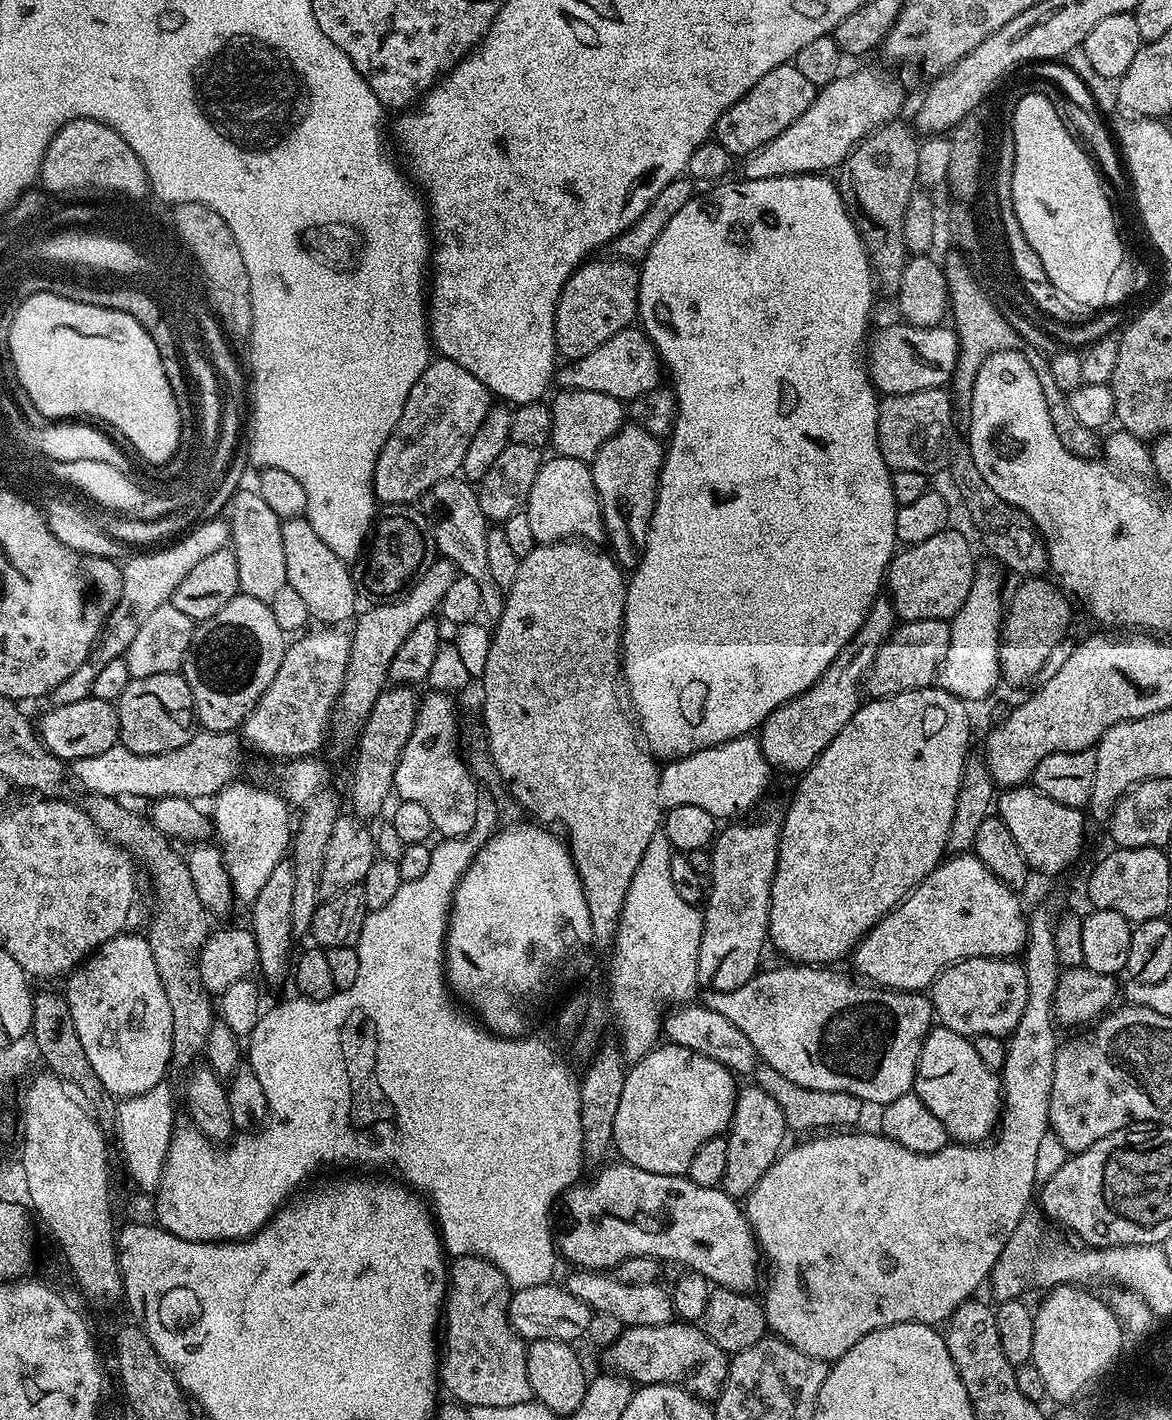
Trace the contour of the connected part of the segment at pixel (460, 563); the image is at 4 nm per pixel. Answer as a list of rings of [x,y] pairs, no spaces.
[[[448,477],[432,487],[430,496],[440,502],[444,510],[444,516],[432,528],[434,546],[439,550],[437,553],[452,561],[461,575],[473,578],[478,583],[480,593],[484,591],[484,584],[496,584],[491,577],[490,562],[487,561],[488,519],[482,514],[477,489],[461,477]]]

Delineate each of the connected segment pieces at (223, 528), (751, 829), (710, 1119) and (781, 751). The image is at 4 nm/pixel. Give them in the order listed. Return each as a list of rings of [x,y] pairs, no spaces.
[[[220,518],[205,519],[203,523],[198,525],[189,536],[181,535],[175,542],[157,547],[155,550],[141,550],[123,561],[122,594],[111,609],[112,617],[109,620],[107,617],[106,627],[98,643],[93,647],[92,653],[88,655],[88,660],[82,662],[82,666],[78,666],[78,670],[74,670],[74,674],[70,674],[66,682],[56,687],[54,699],[57,705],[89,699],[94,678],[98,678],[102,666],[106,666],[106,662],[114,662],[123,657],[128,651],[130,642],[134,642],[138,630],[142,630],[146,618],[150,618],[150,614],[154,614],[158,606],[171,601],[174,590],[180,585],[182,578],[186,578],[186,574],[190,574],[190,570],[194,570],[194,566],[198,566],[198,562],[202,562],[206,554],[214,554],[225,548],[230,540],[230,529],[227,523]]]
[[[772,820],[732,824],[725,832],[723,829],[711,845],[712,888],[710,884],[702,908],[704,933],[698,954],[698,978],[705,988],[736,990],[761,967],[760,955],[768,940],[770,896],[780,849],[780,830],[781,825]]]
[[[664,1042],[647,1052],[627,1069],[618,1112],[614,1117],[612,1143],[615,1151],[620,1151],[619,1159],[650,1174],[685,1175],[690,1166],[690,1158],[698,1154],[698,1146],[710,1138],[727,1133],[736,1105],[738,1083],[735,1079],[737,1077],[732,1069],[727,1068],[723,1062],[686,1046]]]
[[[877,598],[870,606],[868,617],[862,622],[858,634],[830,662],[830,666],[801,696],[795,696],[790,702],[778,706],[764,719],[758,729],[758,739],[762,754],[773,769],[803,774],[834,742],[834,738],[854,718],[862,703],[862,681],[864,673],[874,662],[878,650],[889,640],[897,627],[898,617],[892,608],[891,600]]]

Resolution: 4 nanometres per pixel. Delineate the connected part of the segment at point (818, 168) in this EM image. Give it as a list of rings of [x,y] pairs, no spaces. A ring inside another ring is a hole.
[[[860,68],[849,76],[841,74],[834,82],[817,91],[816,101],[806,114],[802,114],[802,118],[798,118],[798,122],[790,122],[781,136],[766,142],[751,156],[743,157],[743,179],[831,173],[839,169],[860,141],[882,125],[893,123],[899,117],[896,115],[903,104],[903,86],[884,72]]]

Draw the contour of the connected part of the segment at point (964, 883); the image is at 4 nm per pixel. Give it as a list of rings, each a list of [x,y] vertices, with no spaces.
[[[974,854],[945,859],[856,945],[859,975],[881,988],[914,992],[927,989],[957,960],[971,956],[1015,957],[1028,942],[1026,912],[1024,916],[1016,896]]]

